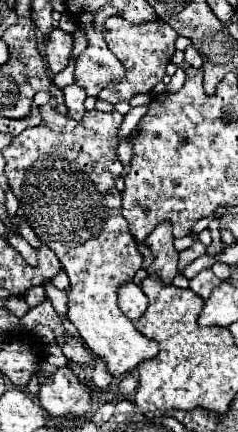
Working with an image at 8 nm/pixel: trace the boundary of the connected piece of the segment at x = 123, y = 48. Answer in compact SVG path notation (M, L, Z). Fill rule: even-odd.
M110 17L104 21L102 27L104 41L108 49L118 57L122 65L126 65L126 77L122 81L114 81L114 85L106 85L102 93L98 93L100 99L108 103L118 103L118 101L130 101L134 95L140 93L150 93L156 83L162 81L166 75L166 65L170 63L170 57L174 55L176 39L178 33L164 21L148 21L142 25L130 25L130 21L122 17Z

